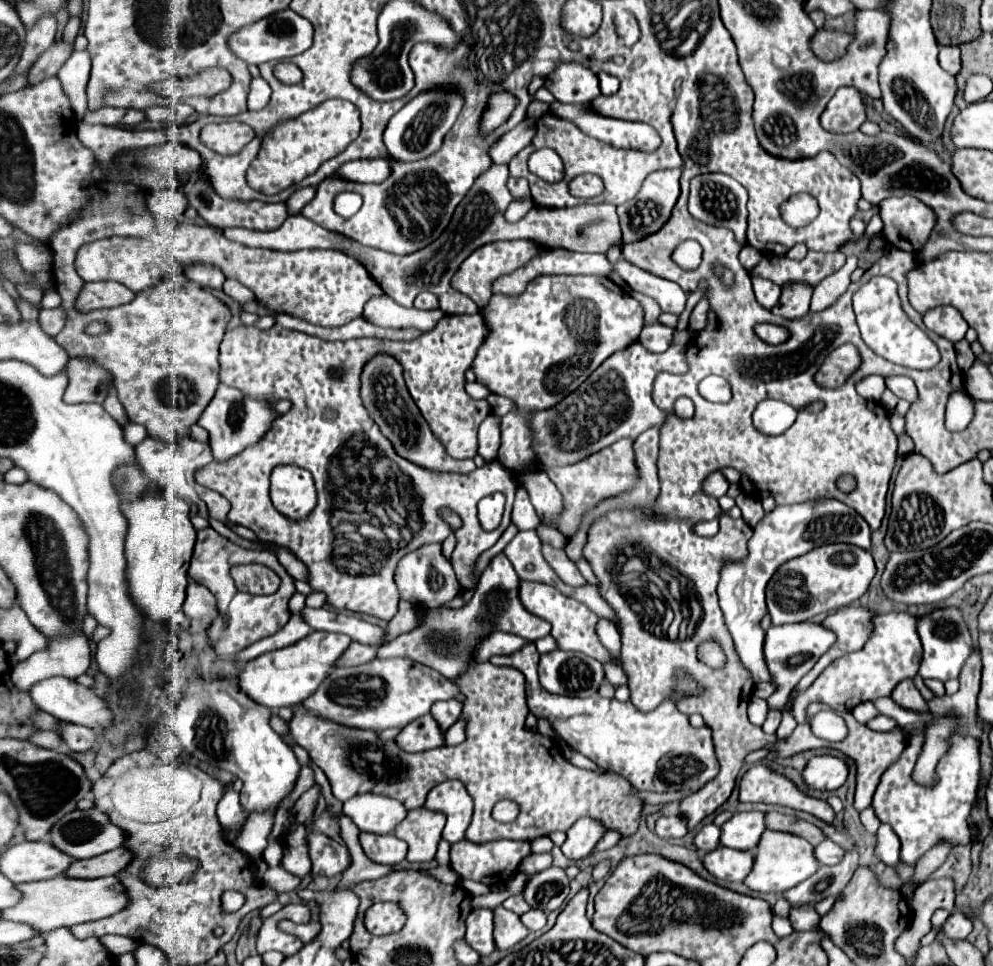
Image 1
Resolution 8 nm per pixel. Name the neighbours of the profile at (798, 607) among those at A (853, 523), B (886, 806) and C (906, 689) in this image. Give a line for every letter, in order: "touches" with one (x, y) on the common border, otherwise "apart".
A: touches (802, 555)
B: apart
C: apart

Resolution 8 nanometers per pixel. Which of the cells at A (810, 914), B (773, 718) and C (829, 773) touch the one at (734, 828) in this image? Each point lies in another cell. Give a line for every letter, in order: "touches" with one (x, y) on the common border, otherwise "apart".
A: apart
B: apart
C: apart

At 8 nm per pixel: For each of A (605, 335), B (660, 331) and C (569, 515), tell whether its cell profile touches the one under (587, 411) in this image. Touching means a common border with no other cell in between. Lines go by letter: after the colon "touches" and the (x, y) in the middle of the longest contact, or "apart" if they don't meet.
A: touches (558, 403)
B: touches (649, 349)
C: touches (590, 454)

